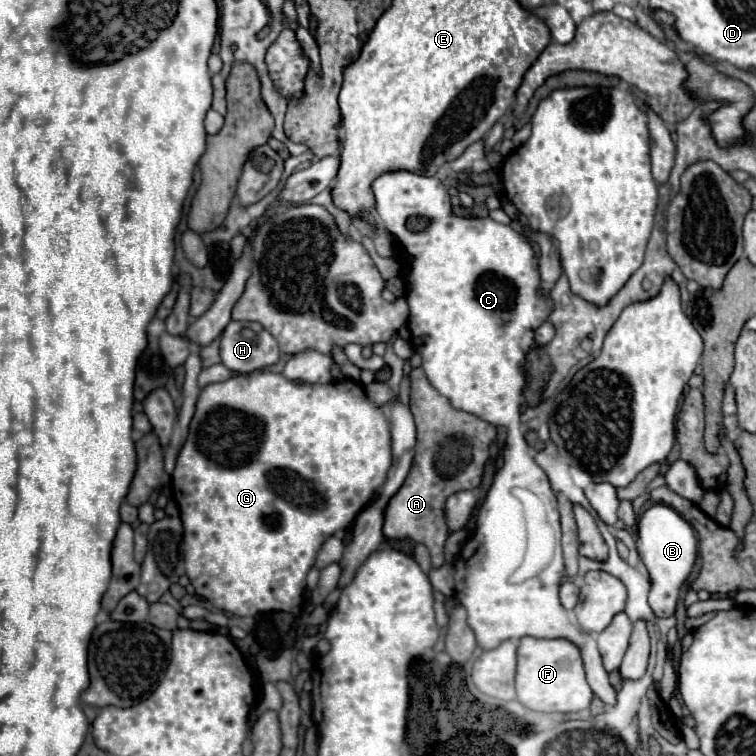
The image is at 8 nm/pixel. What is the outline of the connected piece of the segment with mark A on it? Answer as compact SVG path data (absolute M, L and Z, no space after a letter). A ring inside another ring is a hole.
M421 367L411 371L411 413L417 425L415 459L403 487L393 495L393 499L387 505L383 533L387 539L407 537L417 543L423 543L431 553L433 567L441 567L445 561L443 545L449 537L449 529L443 517L445 499L457 491L471 491L481 483L483 465L489 457L489 445L495 441L497 429L475 415L453 409L449 401L429 385ZM461 435L467 441L473 439L473 461L467 467L435 467L435 453L439 451L441 443L451 437L459 439Z

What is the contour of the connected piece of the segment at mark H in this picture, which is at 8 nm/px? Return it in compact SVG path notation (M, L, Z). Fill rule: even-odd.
M231 321L221 335L221 361L237 373L261 371L279 361L279 345L259 323Z

